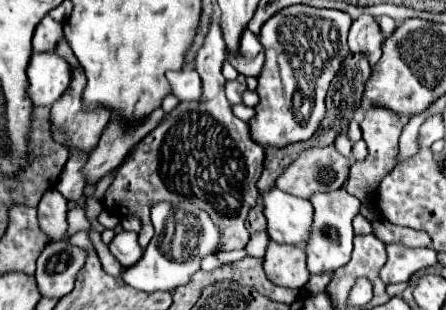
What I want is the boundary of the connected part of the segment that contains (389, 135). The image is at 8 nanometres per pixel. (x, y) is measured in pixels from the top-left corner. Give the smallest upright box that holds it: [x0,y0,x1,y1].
[346,105,410,202]

